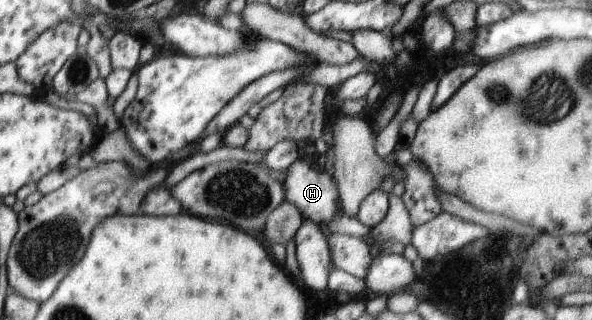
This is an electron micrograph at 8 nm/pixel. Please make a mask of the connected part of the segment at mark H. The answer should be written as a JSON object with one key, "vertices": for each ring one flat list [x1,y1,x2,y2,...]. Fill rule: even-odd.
{"vertices":[[295,159,295,162,287,168,284,182,286,183,287,202,297,208,302,221,313,220,315,224,319,224,323,228,338,213,337,200,340,198,338,185,327,172,319,172,319,170,313,168,313,164,308,165,301,159]]}

